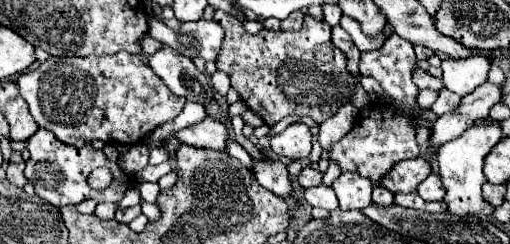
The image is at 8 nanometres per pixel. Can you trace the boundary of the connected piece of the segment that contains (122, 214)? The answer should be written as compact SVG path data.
M139 205L137 207L127 207L127 209L117 209L115 219L121 221L121 223L131 223L139 213L141 213L141 207Z

